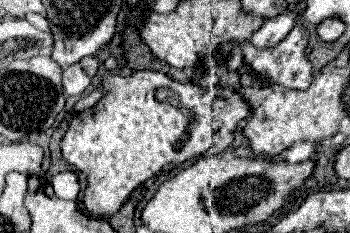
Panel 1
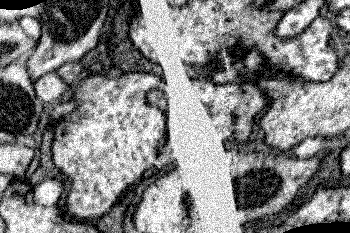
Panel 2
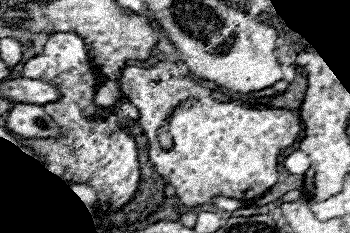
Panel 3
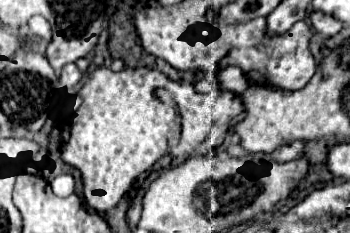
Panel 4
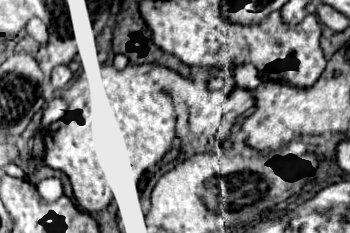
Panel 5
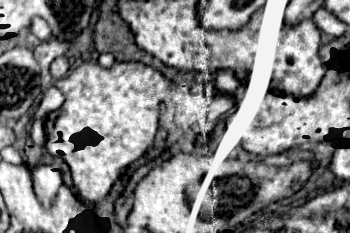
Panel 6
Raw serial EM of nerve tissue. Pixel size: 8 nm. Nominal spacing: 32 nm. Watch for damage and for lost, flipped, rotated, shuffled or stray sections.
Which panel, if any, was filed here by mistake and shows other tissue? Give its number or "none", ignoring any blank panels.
none

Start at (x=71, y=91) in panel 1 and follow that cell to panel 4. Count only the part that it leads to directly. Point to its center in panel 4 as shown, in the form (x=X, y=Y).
(x=70, y=76)

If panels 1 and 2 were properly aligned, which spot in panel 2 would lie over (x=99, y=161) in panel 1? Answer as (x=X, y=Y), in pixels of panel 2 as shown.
(x=87, y=165)

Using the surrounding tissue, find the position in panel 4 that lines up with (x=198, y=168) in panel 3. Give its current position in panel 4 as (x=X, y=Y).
(x=120, y=103)

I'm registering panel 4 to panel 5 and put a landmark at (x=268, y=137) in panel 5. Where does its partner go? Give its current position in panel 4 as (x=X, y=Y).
(x=259, y=140)

